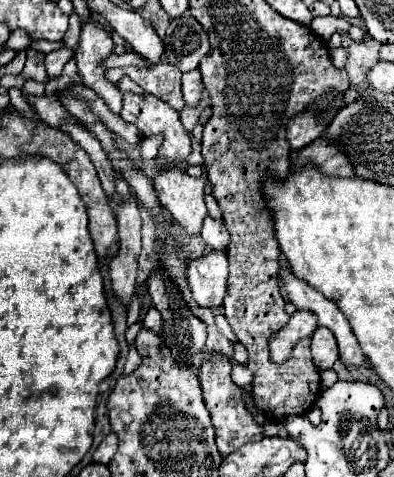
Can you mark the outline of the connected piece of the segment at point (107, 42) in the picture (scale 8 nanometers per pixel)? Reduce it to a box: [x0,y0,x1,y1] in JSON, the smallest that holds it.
[76,20,122,112]

